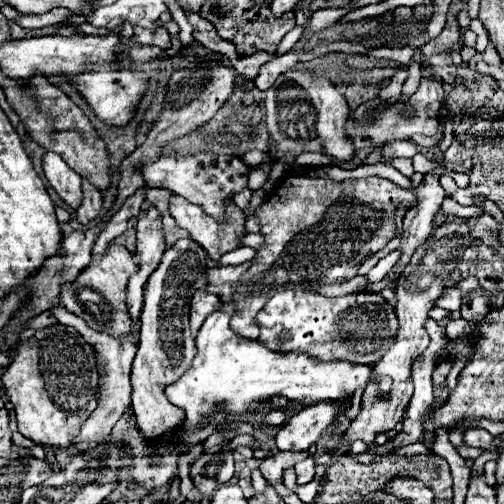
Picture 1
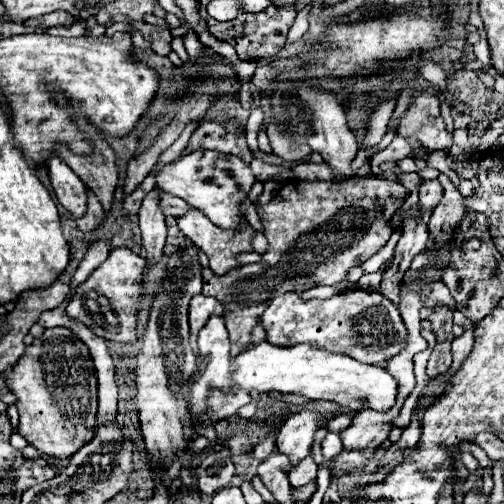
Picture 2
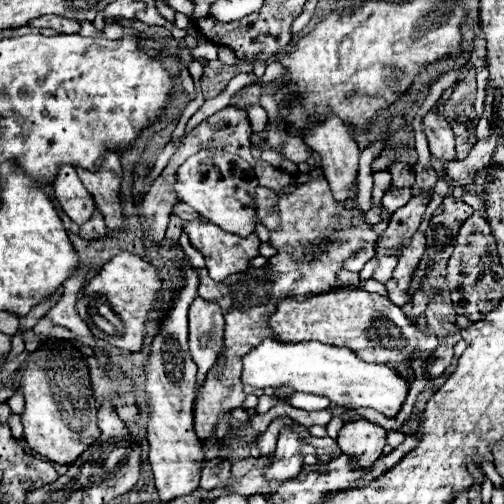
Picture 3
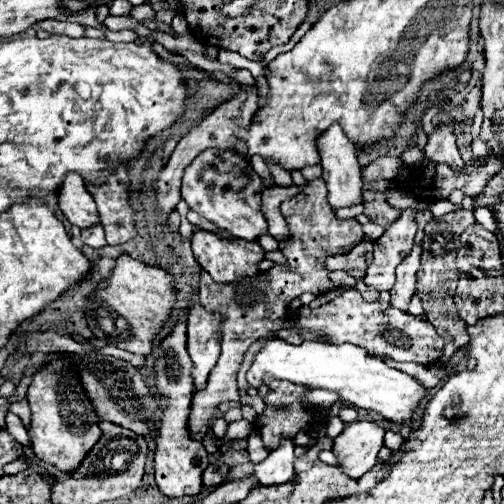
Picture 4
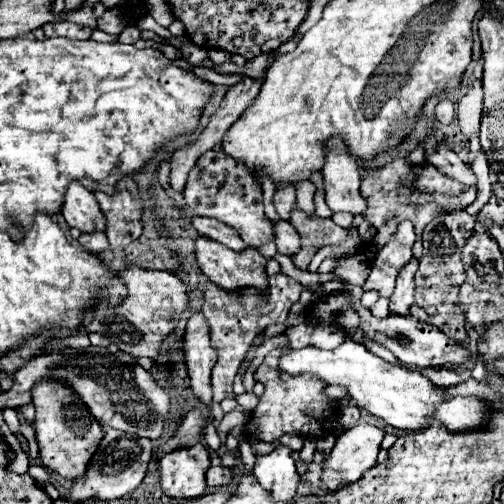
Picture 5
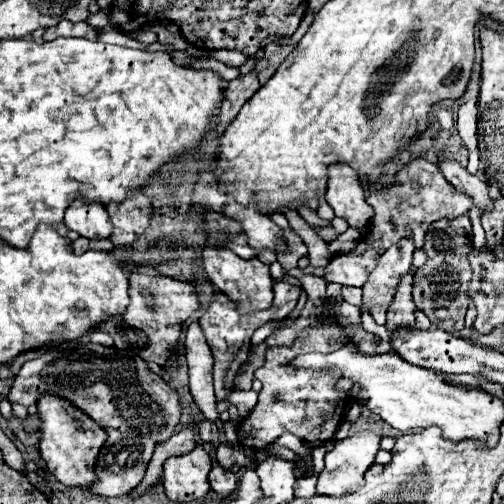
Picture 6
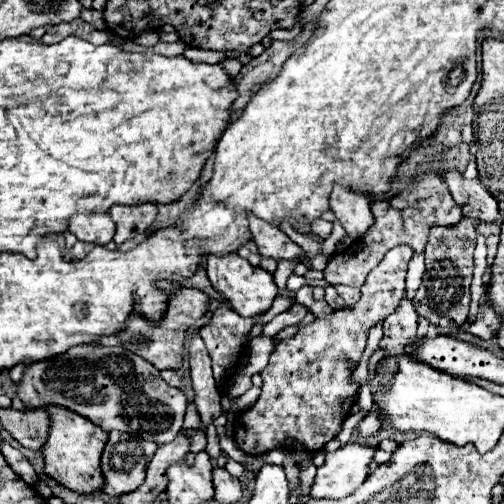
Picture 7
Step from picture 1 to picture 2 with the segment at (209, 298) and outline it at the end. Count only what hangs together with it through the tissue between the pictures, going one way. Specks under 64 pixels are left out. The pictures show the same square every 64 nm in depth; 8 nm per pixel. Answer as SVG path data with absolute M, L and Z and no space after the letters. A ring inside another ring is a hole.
M196 294L192 296L190 302L190 344L194 348L194 352L198 354L198 346L196 346L196 336L200 332L200 328L206 324L206 320L212 314L224 314L224 306L212 298L212 296L204 296L204 294Z

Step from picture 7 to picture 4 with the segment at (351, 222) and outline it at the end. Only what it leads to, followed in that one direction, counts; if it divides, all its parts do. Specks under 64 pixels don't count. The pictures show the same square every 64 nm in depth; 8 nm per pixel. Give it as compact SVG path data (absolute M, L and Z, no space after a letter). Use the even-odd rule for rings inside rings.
M332 124L328 130L324 130L316 138L316 148L322 158L322 176L328 186L328 202L334 208L342 206L352 206L362 200L362 174L360 174L360 164L358 164L358 150L356 144L344 134L340 124Z

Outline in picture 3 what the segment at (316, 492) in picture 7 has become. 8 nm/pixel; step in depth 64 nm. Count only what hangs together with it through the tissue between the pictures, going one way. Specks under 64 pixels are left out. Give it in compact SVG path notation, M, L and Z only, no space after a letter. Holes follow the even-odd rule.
M370 420L346 422L338 434L338 444L344 454L358 458L358 464L368 468L382 456L382 448L386 446L386 430Z

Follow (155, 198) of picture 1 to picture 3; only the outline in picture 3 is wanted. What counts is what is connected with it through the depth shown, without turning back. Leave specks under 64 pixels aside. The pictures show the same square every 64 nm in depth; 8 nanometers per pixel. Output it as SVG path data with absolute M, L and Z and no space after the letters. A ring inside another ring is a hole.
M178 200L174 206L172 206L172 214L174 216L178 216L178 218L182 218L182 220L194 220L194 218L200 218L200 214L196 214L186 202L182 202L182 200Z

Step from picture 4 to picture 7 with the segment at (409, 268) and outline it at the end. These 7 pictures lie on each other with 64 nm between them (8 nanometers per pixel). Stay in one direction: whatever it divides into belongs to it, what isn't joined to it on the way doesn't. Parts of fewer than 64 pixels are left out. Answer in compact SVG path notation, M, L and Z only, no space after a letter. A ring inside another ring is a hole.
M402 298L394 314L384 320L384 338L380 348L386 350L386 356L404 354L404 344L412 344L416 338L416 320L418 314L408 298Z

